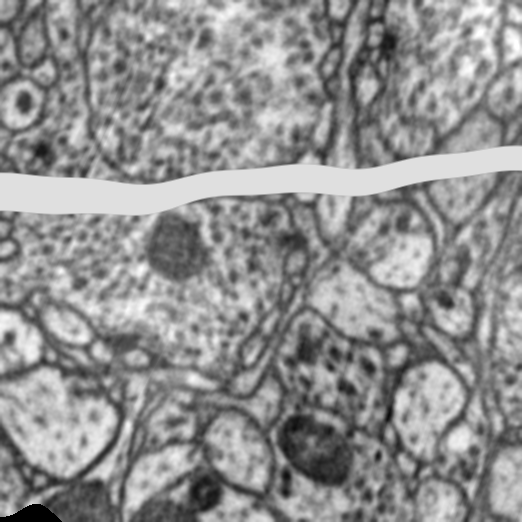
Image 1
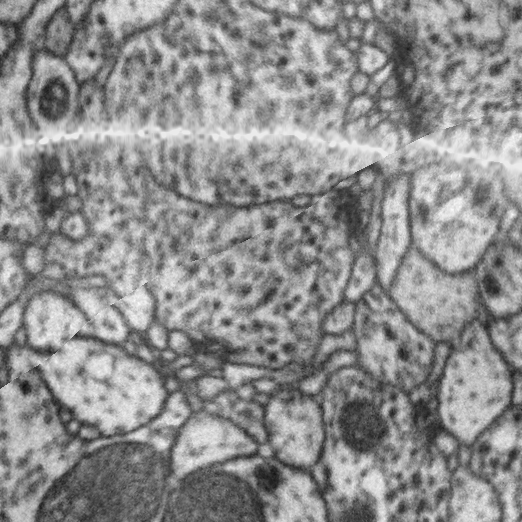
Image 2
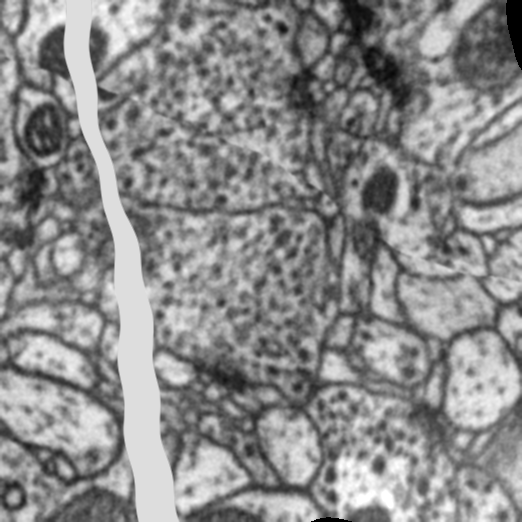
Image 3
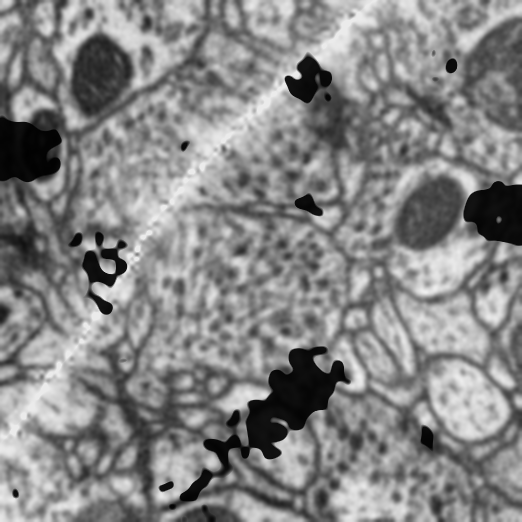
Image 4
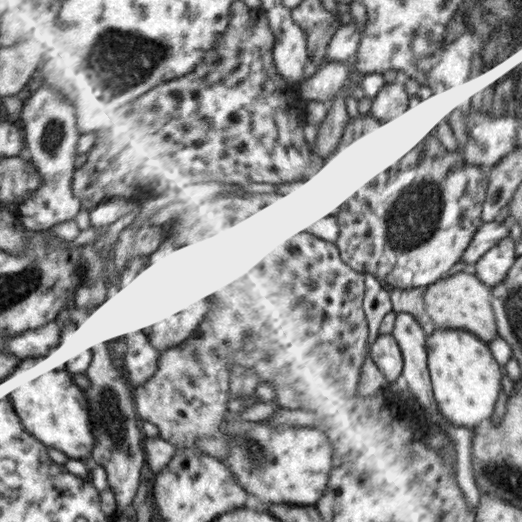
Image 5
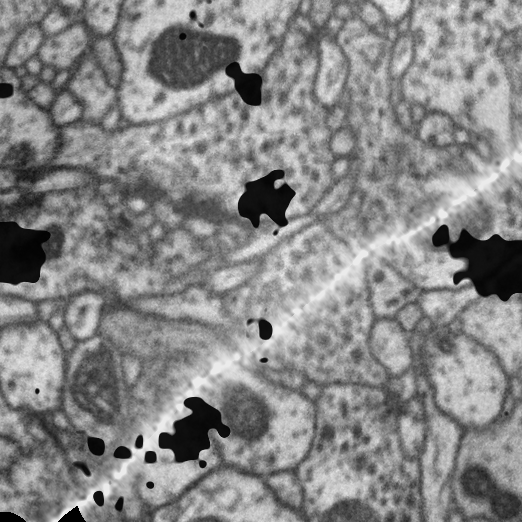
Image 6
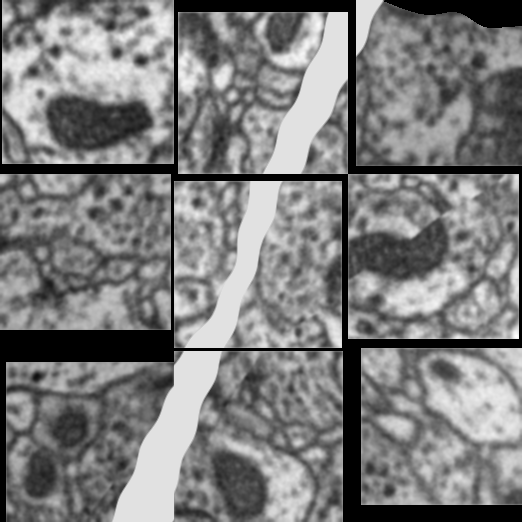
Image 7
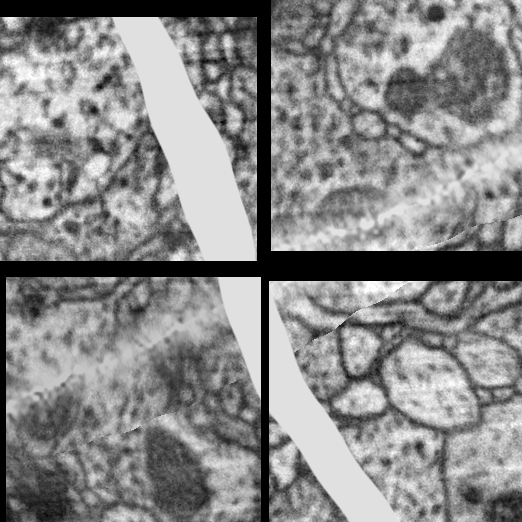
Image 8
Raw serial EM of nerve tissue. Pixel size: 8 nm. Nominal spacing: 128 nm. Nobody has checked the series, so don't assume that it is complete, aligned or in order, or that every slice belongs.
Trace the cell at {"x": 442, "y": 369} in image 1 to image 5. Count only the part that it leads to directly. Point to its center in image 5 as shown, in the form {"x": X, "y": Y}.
{"x": 464, "y": 379}

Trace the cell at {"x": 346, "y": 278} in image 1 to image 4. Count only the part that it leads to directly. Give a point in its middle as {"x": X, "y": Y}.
{"x": 450, "y": 327}

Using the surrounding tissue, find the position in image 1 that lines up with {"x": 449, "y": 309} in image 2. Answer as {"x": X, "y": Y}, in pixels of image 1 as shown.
{"x": 384, "y": 323}

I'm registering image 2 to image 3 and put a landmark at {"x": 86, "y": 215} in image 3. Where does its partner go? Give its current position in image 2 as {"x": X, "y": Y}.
{"x": 108, "y": 193}

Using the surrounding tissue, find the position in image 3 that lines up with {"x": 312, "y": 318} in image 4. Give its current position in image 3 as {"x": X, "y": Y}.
{"x": 314, "y": 319}

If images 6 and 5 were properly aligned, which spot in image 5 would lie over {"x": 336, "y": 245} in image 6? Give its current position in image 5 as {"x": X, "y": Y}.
{"x": 327, "y": 255}

